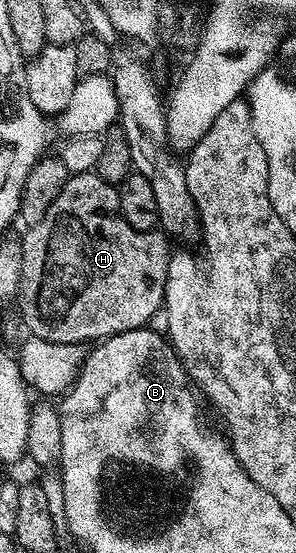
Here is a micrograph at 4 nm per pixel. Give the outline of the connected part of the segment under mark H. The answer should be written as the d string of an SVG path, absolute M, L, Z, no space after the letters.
M96 171L92 173L75 173L65 182L65 186L59 191L55 203L39 219L39 223L28 226L24 230L25 238L20 238L21 246L21 287L19 290L19 302L21 301L21 317L25 320L25 325L32 336L47 343L55 344L75 344L84 346L89 343L100 343L106 337L113 337L115 333L126 333L132 329L139 329L148 326L152 316L162 309L165 303L165 284L167 283L167 267L171 256L171 248L165 240L166 234L161 231L144 233L135 231L127 219L123 219L121 208L119 207L119 195L117 194L118 186L108 185L105 180Z

